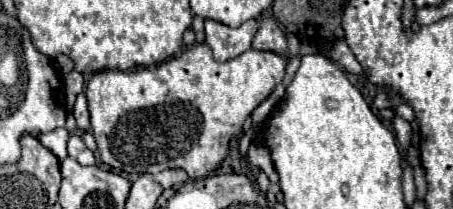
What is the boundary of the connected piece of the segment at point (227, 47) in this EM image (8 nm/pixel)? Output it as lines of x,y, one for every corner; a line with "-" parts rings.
208,19
204,23
204,33
206,33
206,43
214,53
214,59
228,61
248,51
252,43
252,35
256,33
256,27
258,27
256,19
250,19
236,29

